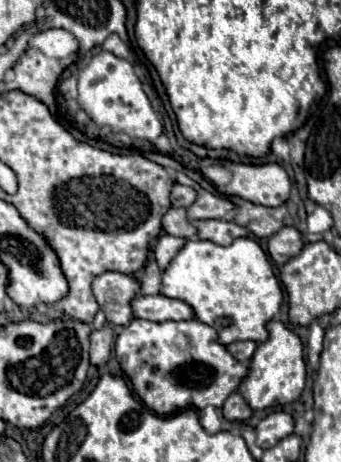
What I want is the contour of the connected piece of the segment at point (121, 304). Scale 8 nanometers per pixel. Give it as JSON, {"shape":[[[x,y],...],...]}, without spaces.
{"shape":[[[106,271],[94,281],[94,293],[100,307],[106,311],[106,321],[112,325],[128,325],[132,315],[132,299],[138,295],[142,283],[122,271]]]}

